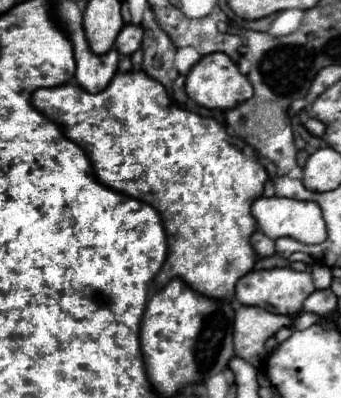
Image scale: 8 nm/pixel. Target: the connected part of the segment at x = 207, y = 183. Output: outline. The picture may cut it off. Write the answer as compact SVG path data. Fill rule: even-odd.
M130 71L130 73L116 73L114 79L110 81L110 85L100 91L100 93L88 93L84 91L82 87L74 85L74 83L66 83L66 85L60 85L60 87L50 87L50 89L36 89L32 93L32 105L46 117L50 117L50 121L54 121L62 133L66 133L66 137L70 137L70 141L74 141L78 147L82 147L82 151L88 155L90 163L92 163L92 169L96 173L96 179L106 185L106 187L112 187L120 193L126 193L128 197L138 197L140 201L152 205L154 209L158 209L160 217L162 217L162 223L164 223L164 229L166 229L166 239L168 239L168 257L162 265L162 269L158 271L158 275L154 277L154 285L156 289L162 289L168 281L180 277L182 281L186 281L194 291L206 295L206 297L212 297L212 299L232 299L234 297L234 289L236 289L236 283L240 277L244 277L246 273L250 273L254 269L254 263L256 263L256 255L254 255L254 249L250 245L250 237L252 233L256 231L256 219L252 217L252 203L262 197L262 189L264 189L264 183L268 181L268 173L266 169L260 165L258 161L258 155L256 151L242 139L238 137L230 137L226 133L226 127L220 125L216 119L212 117L200 117L198 113L192 113L192 111L184 111L180 109L174 101L170 101L166 89L154 81L152 77L148 77L146 73L142 71Z

